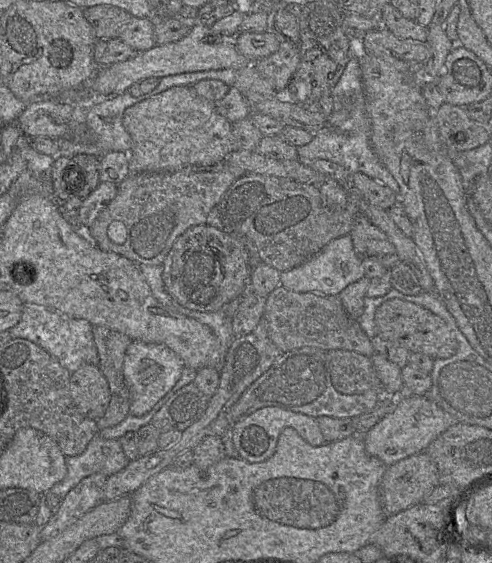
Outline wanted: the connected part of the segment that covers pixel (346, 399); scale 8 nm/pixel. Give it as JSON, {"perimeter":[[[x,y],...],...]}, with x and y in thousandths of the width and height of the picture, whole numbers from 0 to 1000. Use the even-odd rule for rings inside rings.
{"perimeter":[[[616,616],[575,627],[553,650],[518,675],[467,728],[467,751],[502,741],[537,723],[569,723],[638,742],[715,742],[754,730],[780,703],[778,694],[748,693],[734,700],[703,702],[675,684],[663,643],[663,623]]]}

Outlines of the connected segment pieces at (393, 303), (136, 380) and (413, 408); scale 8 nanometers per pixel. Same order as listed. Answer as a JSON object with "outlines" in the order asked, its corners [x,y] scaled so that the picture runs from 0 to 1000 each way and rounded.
{"outlines":[[[[799,529],[778,536],[762,552],[760,574],[770,599],[819,615],[833,625],[866,629],[878,638],[915,636],[931,620],[921,590],[894,561],[825,533]]],[[[268,604],[250,647],[252,673],[264,696],[262,735],[283,741],[301,734],[360,680],[372,654],[368,638],[337,613]]],[[[837,702],[805,707],[795,732],[736,776],[744,803],[795,828],[811,817],[864,801],[882,780],[925,751],[919,737],[868,703]]]]}

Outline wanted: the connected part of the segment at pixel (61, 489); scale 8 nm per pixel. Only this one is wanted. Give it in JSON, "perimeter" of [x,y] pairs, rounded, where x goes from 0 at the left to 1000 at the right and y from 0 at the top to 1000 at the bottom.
{"perimeter":[[[201,769],[179,787],[173,801],[157,810],[132,810],[136,842],[102,874],[124,886],[165,853],[191,842],[226,845],[256,829],[264,819],[240,780],[213,780]]]}

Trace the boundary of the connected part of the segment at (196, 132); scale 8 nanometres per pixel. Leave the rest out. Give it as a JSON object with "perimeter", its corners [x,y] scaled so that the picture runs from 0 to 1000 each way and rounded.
{"perimeter":[[[354,153],[260,190],[250,202],[250,224],[270,252],[260,268],[264,307],[433,298],[449,293],[472,268],[482,268],[474,266],[472,218],[441,199],[435,181],[404,171],[390,153]]]}

